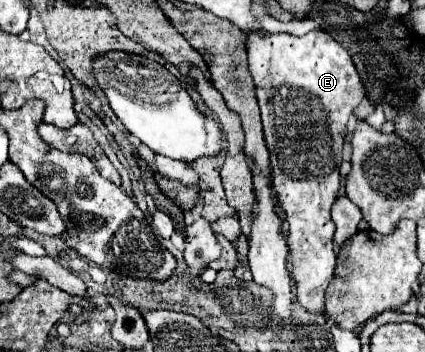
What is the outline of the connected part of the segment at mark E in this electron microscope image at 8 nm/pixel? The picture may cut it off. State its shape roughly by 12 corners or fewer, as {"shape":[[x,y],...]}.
{"shape":[[328,32],[248,34],[298,302],[324,312],[344,128]]}

